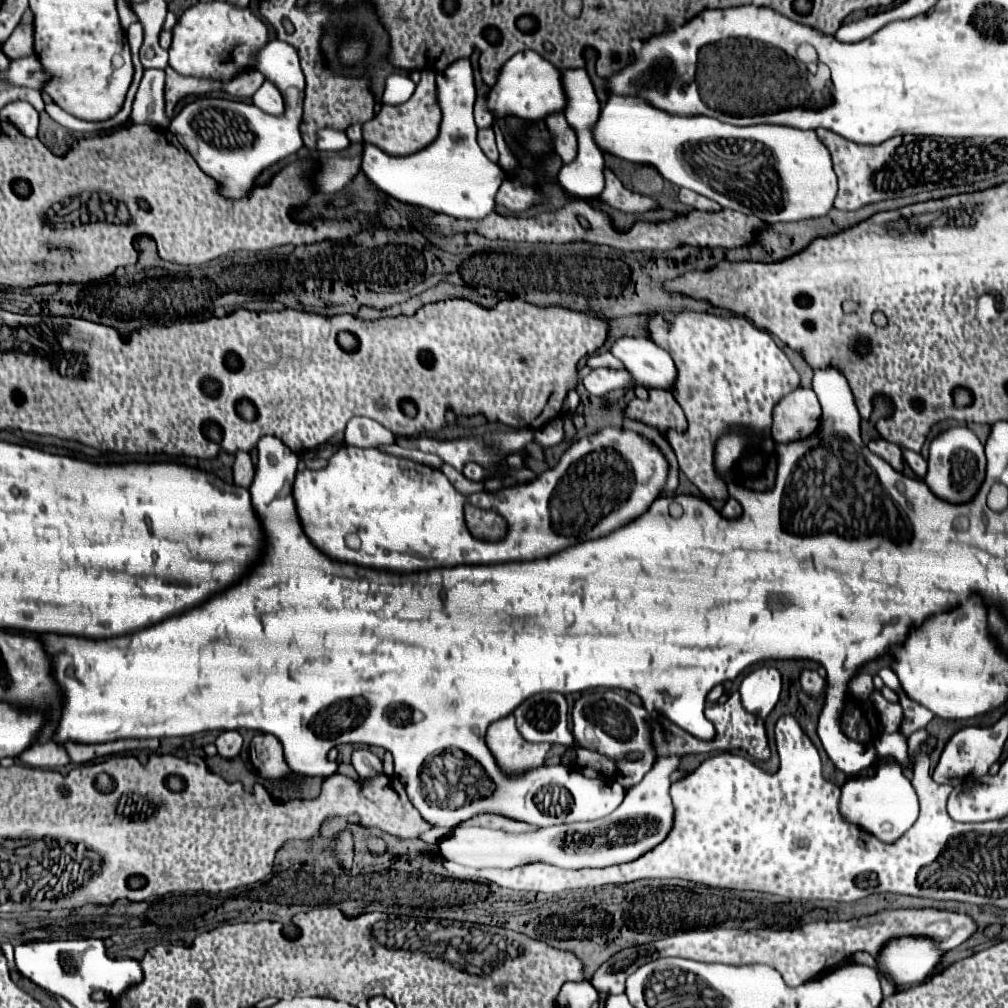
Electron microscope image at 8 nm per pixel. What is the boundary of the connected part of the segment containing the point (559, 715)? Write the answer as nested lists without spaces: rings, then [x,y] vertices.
[[[540,692],[524,700],[514,710],[514,718],[518,732],[528,742],[556,742],[572,746],[574,736],[568,730],[566,712],[568,704],[562,694]]]

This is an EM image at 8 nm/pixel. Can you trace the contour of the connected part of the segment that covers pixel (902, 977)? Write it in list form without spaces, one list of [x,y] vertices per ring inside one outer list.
[[[898,938],[890,940],[880,954],[878,966],[882,966],[896,982],[918,984],[938,964],[942,950],[928,938]]]

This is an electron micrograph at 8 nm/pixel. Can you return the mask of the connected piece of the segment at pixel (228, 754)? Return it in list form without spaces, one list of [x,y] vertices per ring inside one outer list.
[[[222,732],[218,738],[216,738],[216,748],[218,748],[218,754],[222,758],[234,758],[238,756],[240,748],[242,748],[242,736],[238,732]]]

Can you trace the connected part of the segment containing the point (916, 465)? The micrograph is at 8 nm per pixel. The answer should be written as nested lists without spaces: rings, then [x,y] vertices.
[[[901,448],[903,459],[920,478],[924,478],[924,474],[926,474],[926,460],[922,458],[921,454],[916,454],[916,452],[912,452],[912,450],[906,450],[906,448]]]

